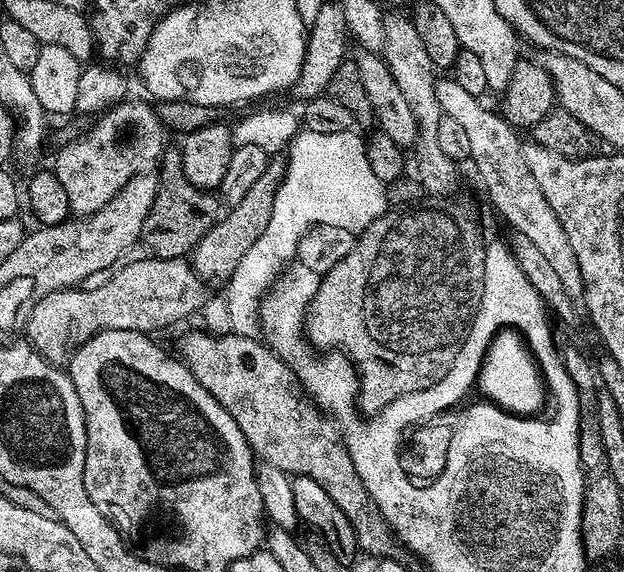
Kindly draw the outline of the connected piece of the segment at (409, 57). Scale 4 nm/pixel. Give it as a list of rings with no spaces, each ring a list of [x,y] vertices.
[[[385,16],[385,46],[383,58],[388,64],[391,74],[395,74],[395,82],[399,91],[407,97],[411,111],[415,113],[417,123],[417,143],[411,149],[411,162],[405,165],[405,175],[419,182],[419,186],[429,196],[445,196],[457,184],[458,161],[447,158],[443,154],[443,146],[439,146],[439,122],[442,118],[437,93],[438,73],[433,67],[431,58],[427,58],[427,49],[415,30],[412,19],[405,16]]]

